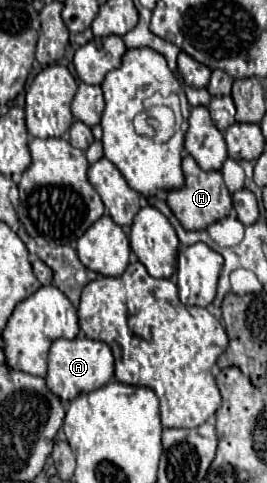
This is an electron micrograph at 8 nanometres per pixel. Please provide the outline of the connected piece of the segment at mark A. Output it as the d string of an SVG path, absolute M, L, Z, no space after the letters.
M77 337L77 339L57 339L51 345L49 359L47 359L47 387L63 401L69 403L81 393L95 391L97 387L103 387L113 379L113 355L107 343L103 341L93 341L87 337Z

